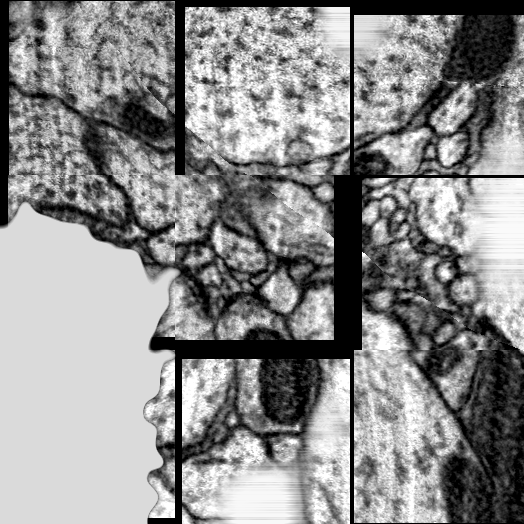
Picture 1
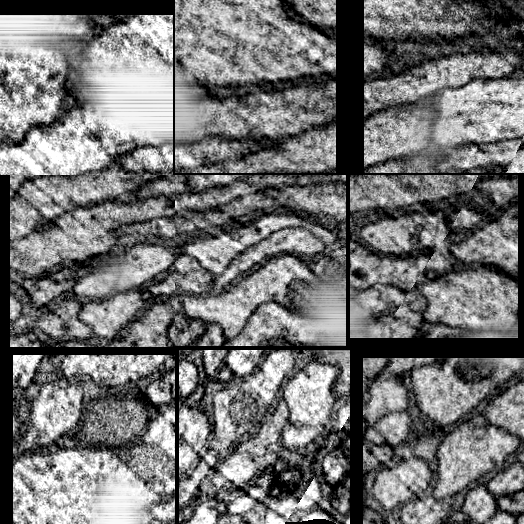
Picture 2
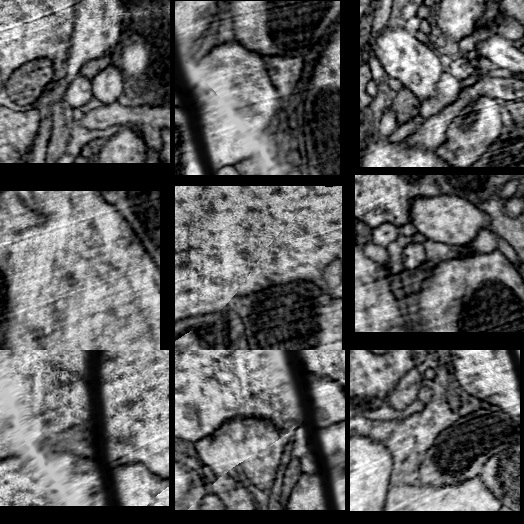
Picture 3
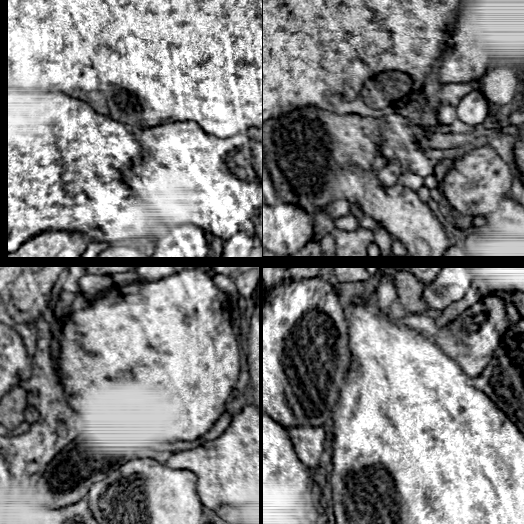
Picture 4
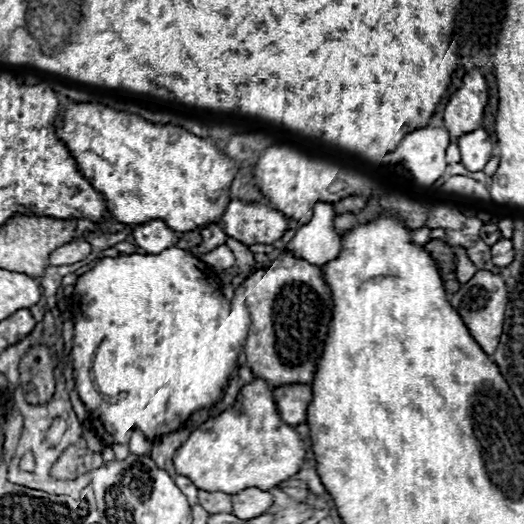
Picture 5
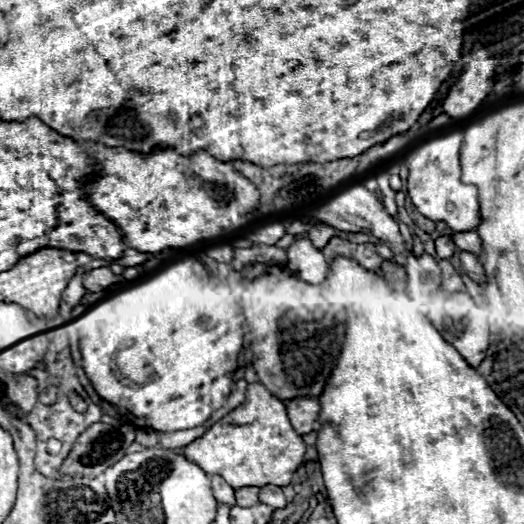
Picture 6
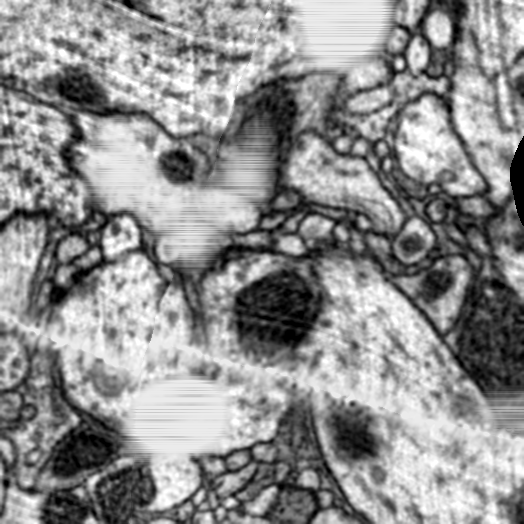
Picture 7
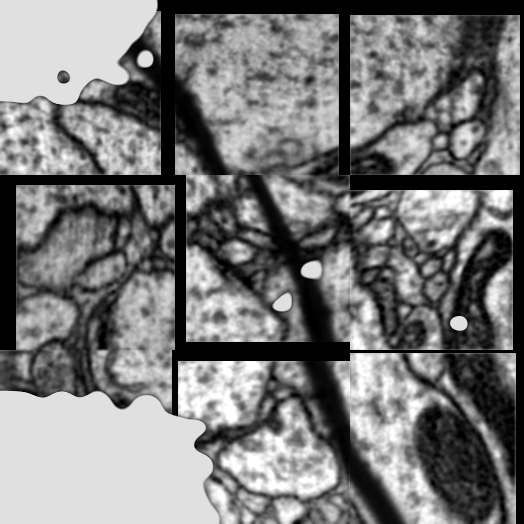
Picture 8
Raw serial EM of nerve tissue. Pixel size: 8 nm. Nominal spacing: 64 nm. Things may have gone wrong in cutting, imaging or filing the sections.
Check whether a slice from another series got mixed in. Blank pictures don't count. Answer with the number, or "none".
2

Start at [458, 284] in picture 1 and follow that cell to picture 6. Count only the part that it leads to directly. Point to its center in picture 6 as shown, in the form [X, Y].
[474, 270]

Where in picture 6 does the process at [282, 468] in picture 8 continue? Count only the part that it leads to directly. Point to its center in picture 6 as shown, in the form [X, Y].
[256, 446]

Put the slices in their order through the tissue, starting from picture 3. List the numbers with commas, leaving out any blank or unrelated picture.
3, 4, 7, 6, 1, 5, 8

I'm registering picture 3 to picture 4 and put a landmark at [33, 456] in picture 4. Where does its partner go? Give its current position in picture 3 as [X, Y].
[423, 432]

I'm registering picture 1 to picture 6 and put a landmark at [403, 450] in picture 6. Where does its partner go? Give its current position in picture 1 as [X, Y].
[381, 486]

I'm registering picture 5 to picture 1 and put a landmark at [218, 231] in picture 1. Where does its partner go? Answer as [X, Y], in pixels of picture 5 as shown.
[235, 210]

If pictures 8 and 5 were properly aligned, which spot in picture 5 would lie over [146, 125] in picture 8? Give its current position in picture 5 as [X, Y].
[148, 125]

